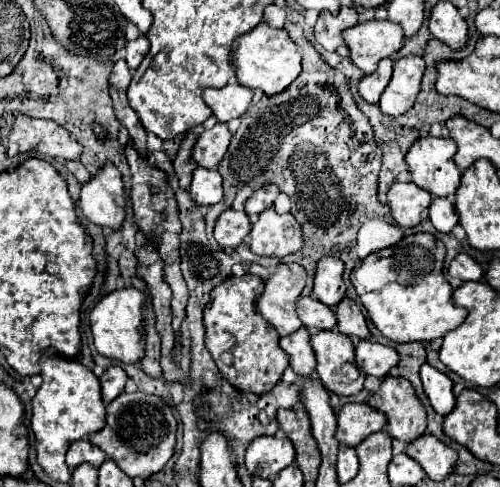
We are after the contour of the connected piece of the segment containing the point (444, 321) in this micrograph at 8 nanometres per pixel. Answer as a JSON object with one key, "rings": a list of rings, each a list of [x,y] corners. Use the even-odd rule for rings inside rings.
{"rings":[[[415,232],[403,236],[399,244],[373,252],[357,264],[351,274],[351,282],[361,304],[367,308],[371,322],[383,336],[393,342],[431,342],[435,338],[443,338],[449,330],[455,330],[467,318],[467,310],[453,302],[453,288],[443,276],[443,258],[445,246],[437,236],[429,232]]]}

